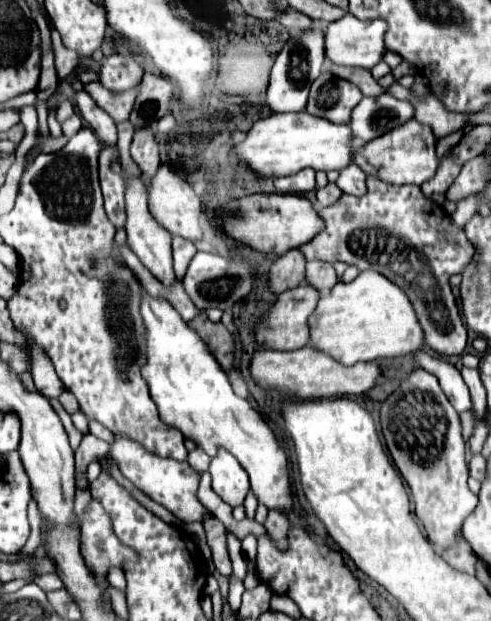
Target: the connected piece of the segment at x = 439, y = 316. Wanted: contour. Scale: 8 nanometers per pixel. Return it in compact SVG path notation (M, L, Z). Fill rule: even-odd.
M367 179L367 195L341 199L319 211L325 227L311 241L299 245L307 261L343 261L357 269L373 269L393 281L413 303L425 343L443 357L461 355L467 345L467 327L461 321L449 277L461 273L473 259L473 247L463 229L455 227L441 205L433 205L415 185L391 185Z

